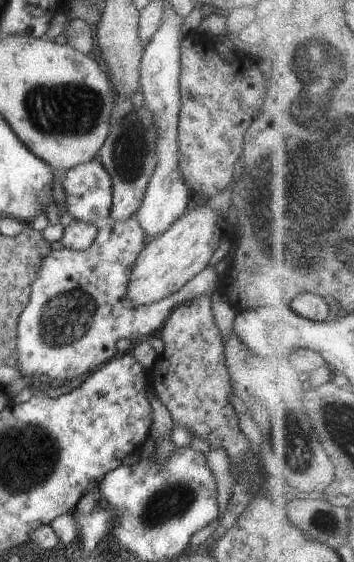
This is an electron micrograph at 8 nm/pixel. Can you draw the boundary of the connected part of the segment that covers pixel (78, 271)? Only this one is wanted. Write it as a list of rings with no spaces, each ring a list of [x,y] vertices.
[[[133,215],[127,221],[110,219],[106,227],[97,229],[96,237],[87,249],[73,251],[63,248],[45,253],[31,283],[29,301],[18,318],[16,345],[20,376],[30,381],[35,376],[46,375],[49,381],[62,384],[81,374],[89,375],[115,357],[117,354],[115,344],[118,340],[126,338],[131,344],[136,344],[148,339],[150,333],[162,327],[165,319],[177,305],[193,301],[195,297],[201,297],[201,295],[203,297],[211,295],[218,288],[220,275],[216,273],[213,265],[205,265],[175,293],[161,297],[159,301],[153,301],[149,305],[133,305],[127,299],[129,275],[146,241]]]

